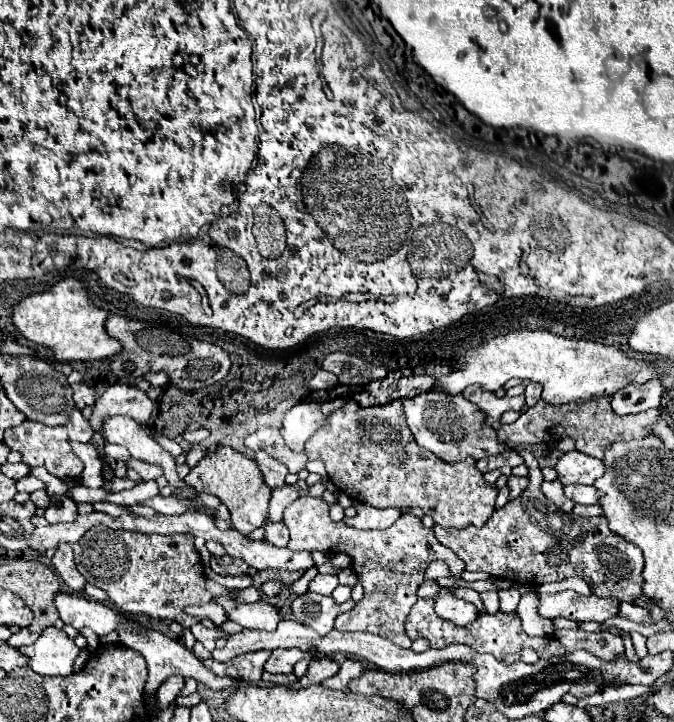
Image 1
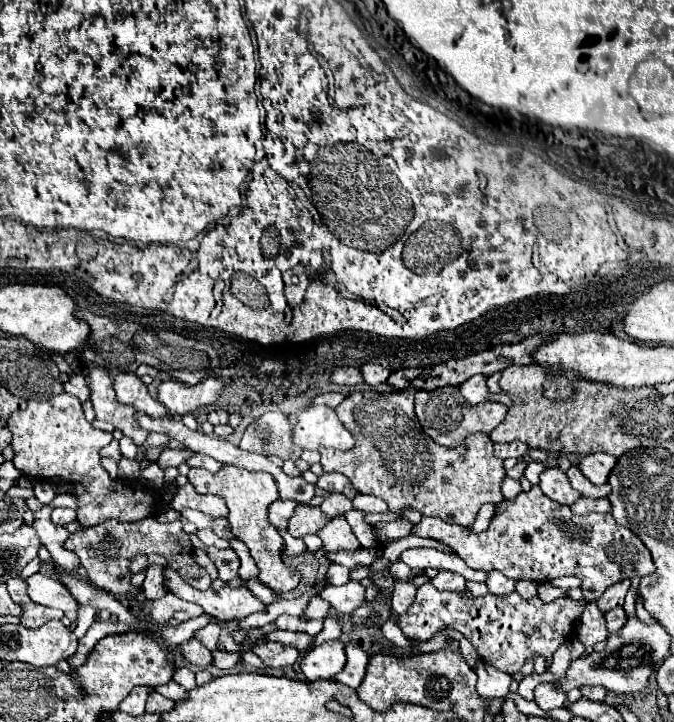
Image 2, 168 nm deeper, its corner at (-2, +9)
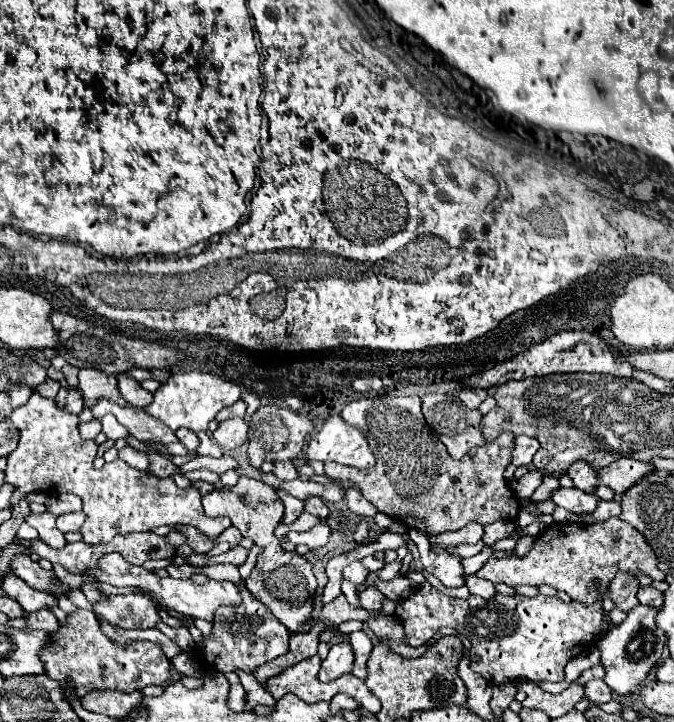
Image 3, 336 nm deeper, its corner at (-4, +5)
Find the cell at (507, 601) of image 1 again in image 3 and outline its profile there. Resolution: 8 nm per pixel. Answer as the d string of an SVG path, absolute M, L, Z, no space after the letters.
M467 575L465 577L465 585L467 585L471 595L483 597L483 599L491 599L495 595L495 585L485 581L485 579L479 579L477 575Z

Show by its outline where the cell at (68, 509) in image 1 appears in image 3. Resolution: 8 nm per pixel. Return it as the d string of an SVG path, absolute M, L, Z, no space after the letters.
M67 513L67 515L57 517L57 529L63 533L79 531L83 523L85 523L85 513Z

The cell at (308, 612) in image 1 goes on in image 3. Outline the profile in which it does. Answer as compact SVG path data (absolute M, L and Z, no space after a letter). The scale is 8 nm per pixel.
M369 587L363 593L359 593L359 601L361 601L363 609L367 609L367 611L379 611L381 603L385 601L385 595L381 591Z

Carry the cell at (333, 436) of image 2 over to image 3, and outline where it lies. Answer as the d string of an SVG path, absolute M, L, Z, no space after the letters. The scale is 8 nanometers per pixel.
M331 415L323 427L311 435L305 457L323 463L335 461L355 469L369 469L375 463L365 435L345 423L339 415Z

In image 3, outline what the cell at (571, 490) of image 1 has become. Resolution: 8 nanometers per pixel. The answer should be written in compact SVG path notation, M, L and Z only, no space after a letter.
M575 461L567 469L567 475L573 479L575 487L581 489L581 491L593 493L593 495L597 495L599 499L605 499L605 501L611 501L615 497L615 493L609 487L605 487L605 483L601 483L597 479L595 469L589 463L585 463L585 461Z

